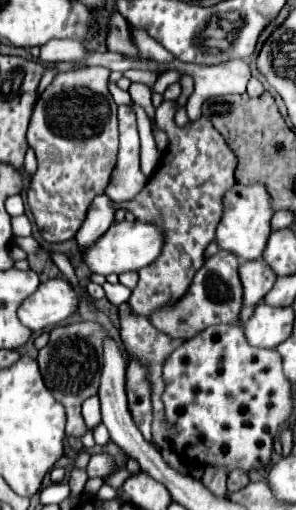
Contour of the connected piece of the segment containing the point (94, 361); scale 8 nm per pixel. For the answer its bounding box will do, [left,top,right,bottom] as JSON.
[38,322,104,436]

